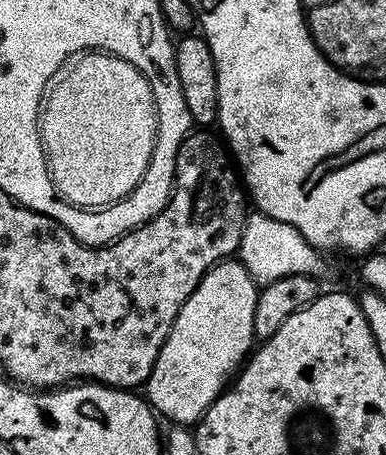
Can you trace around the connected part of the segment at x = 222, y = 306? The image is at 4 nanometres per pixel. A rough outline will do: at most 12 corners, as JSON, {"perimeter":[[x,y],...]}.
{"perimeter":[[238,258],[181,305],[145,384],[198,424],[252,354],[259,287]]}

